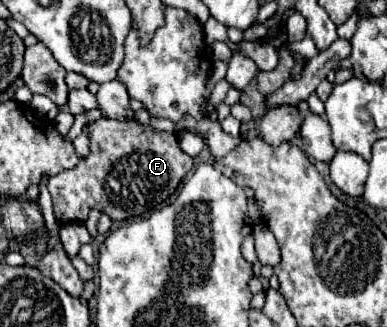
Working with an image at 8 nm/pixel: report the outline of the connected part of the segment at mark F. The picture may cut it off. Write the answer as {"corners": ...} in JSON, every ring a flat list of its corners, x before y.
{"corners":[[100,118,90,126,90,156,82,158,72,170,64,170,48,180,48,190,54,200,54,216,60,224,66,222,86,222,90,208,96,208,110,216,112,220,128,220,142,216,158,208,170,194,176,192,180,180,194,168,192,158,180,150,178,136,174,132,158,132,150,126,138,124,136,120,120,122]]}

